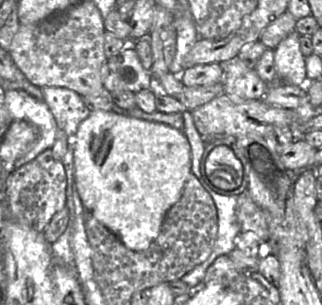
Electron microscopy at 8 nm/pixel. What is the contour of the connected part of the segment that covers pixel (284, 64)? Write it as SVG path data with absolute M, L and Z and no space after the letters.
M294 30L274 49L274 63L279 78L284 84L300 85L306 78L305 57L300 51L300 34Z

